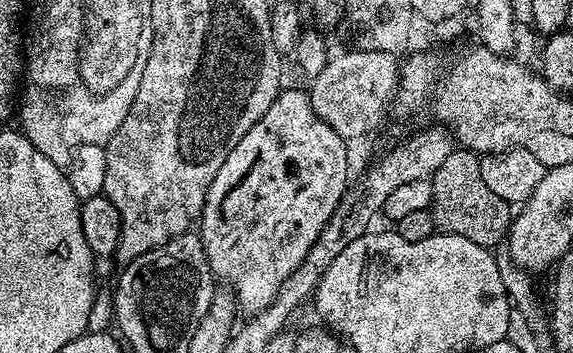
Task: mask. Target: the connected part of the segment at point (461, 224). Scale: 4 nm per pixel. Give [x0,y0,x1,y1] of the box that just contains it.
[432,147,514,247]

